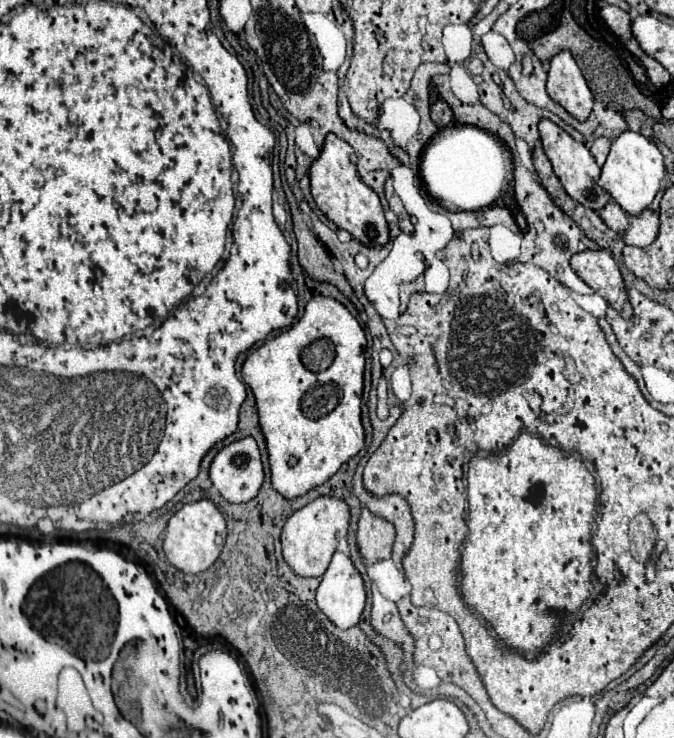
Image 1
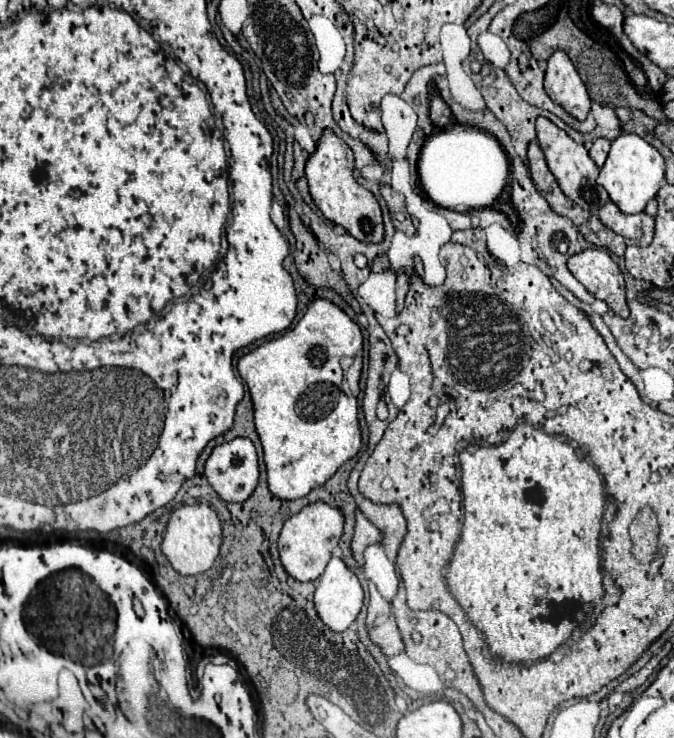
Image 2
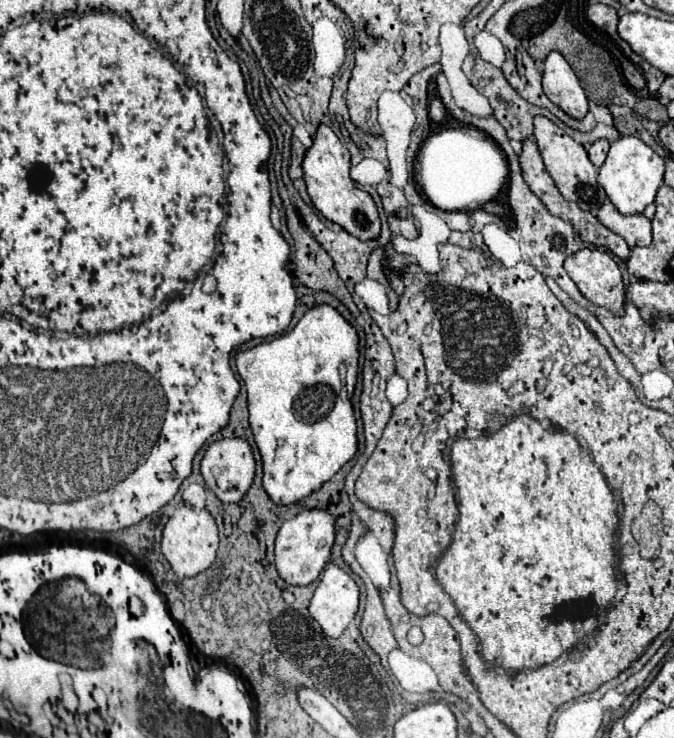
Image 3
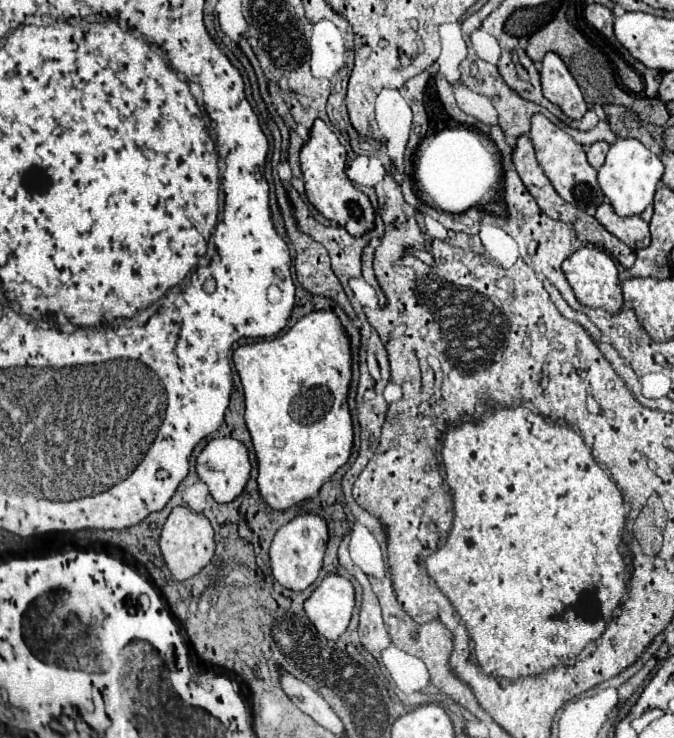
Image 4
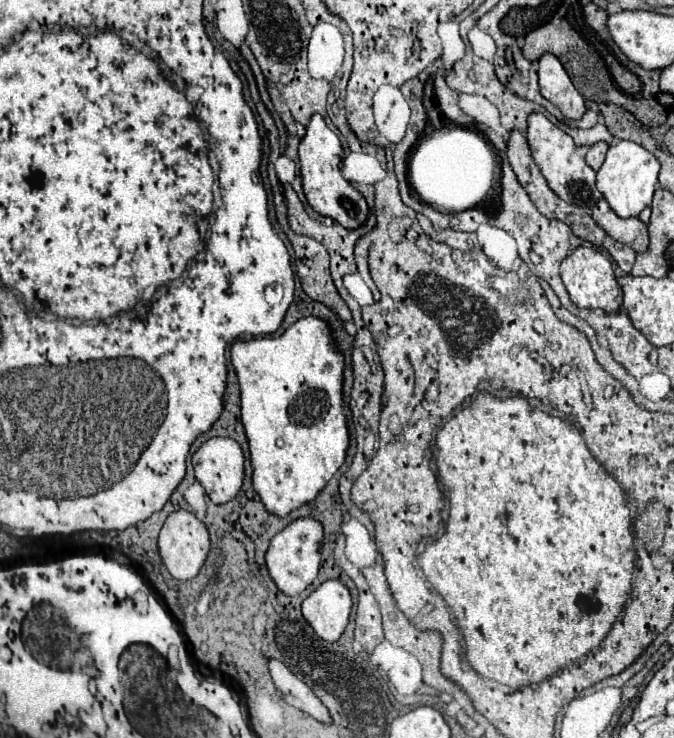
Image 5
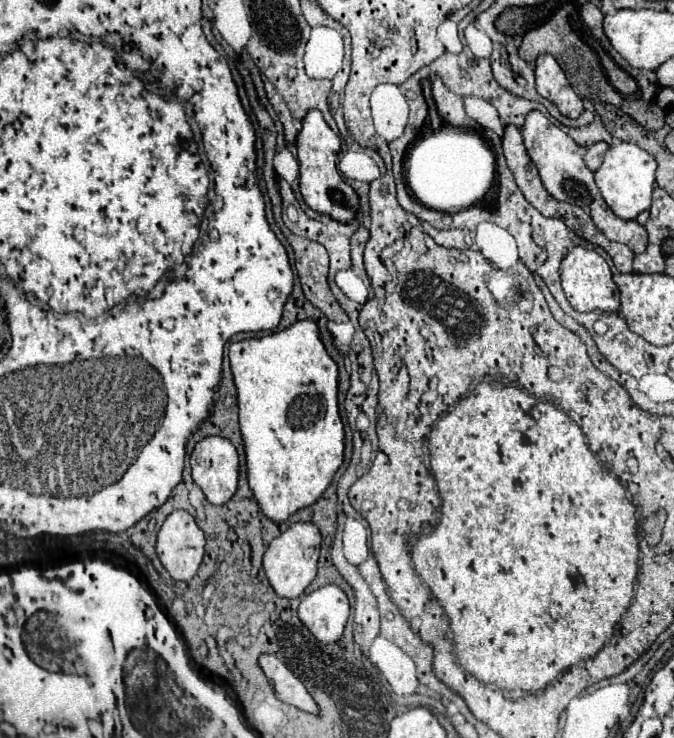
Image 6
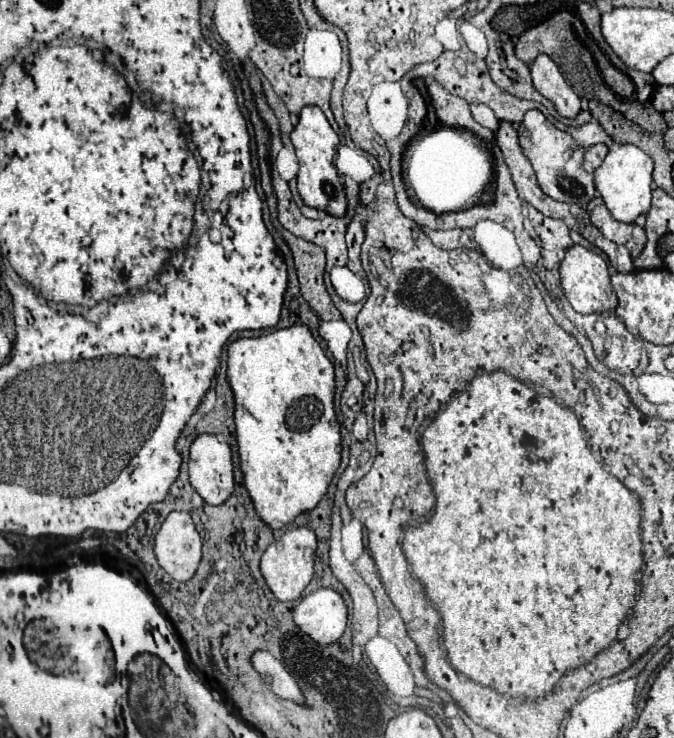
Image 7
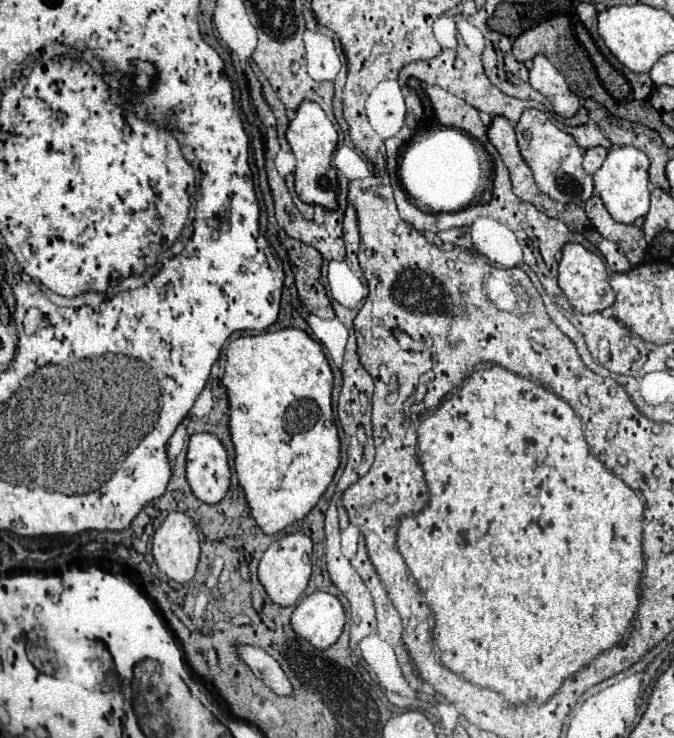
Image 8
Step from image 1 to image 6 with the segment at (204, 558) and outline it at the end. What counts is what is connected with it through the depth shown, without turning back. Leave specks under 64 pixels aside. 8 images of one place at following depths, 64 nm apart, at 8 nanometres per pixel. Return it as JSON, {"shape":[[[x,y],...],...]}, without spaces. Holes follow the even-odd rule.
{"shape":[[[174,510],[158,532],[156,552],[174,580],[190,580],[204,558],[206,536],[192,514]]]}

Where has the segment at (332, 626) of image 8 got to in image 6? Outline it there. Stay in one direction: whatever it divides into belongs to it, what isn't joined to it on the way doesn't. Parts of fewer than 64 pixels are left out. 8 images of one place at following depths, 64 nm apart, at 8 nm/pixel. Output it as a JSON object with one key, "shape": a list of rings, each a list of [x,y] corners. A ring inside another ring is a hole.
{"shape":[[[326,584],[300,602],[298,616],[304,626],[324,644],[336,642],[348,622],[350,602],[344,590],[336,584]]]}

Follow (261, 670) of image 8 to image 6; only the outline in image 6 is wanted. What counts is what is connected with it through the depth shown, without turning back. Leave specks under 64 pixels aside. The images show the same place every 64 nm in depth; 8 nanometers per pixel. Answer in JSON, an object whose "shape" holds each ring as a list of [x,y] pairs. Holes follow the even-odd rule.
{"shape":[[[262,654],[260,656],[260,668],[264,670],[266,678],[274,684],[274,690],[278,698],[286,704],[292,704],[304,712],[318,714],[320,708],[306,690],[306,686],[272,654]]]}

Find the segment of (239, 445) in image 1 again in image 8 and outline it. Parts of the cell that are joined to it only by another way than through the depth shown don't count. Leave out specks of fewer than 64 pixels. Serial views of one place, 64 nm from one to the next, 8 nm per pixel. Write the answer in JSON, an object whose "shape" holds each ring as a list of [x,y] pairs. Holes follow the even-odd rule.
{"shape":[[[192,434],[186,458],[186,478],[194,496],[218,504],[230,488],[228,452],[222,442],[214,434]]]}

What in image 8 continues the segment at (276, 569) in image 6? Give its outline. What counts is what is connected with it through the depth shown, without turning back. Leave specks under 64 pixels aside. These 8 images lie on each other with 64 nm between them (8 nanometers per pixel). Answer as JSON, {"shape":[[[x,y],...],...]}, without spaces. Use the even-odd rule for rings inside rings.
{"shape":[[[294,532],[294,534],[286,534],[280,540],[272,542],[270,548],[262,554],[260,566],[258,566],[258,578],[262,586],[266,588],[268,596],[272,598],[272,602],[280,606],[292,606],[302,596],[310,580],[310,572],[312,572],[312,560],[310,560],[312,548],[314,548],[314,542],[308,534]]]}

